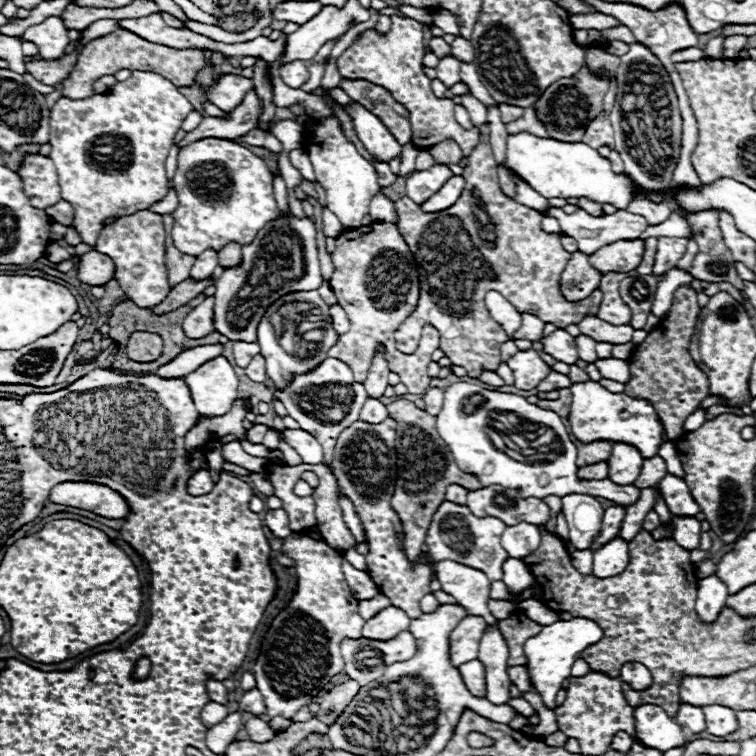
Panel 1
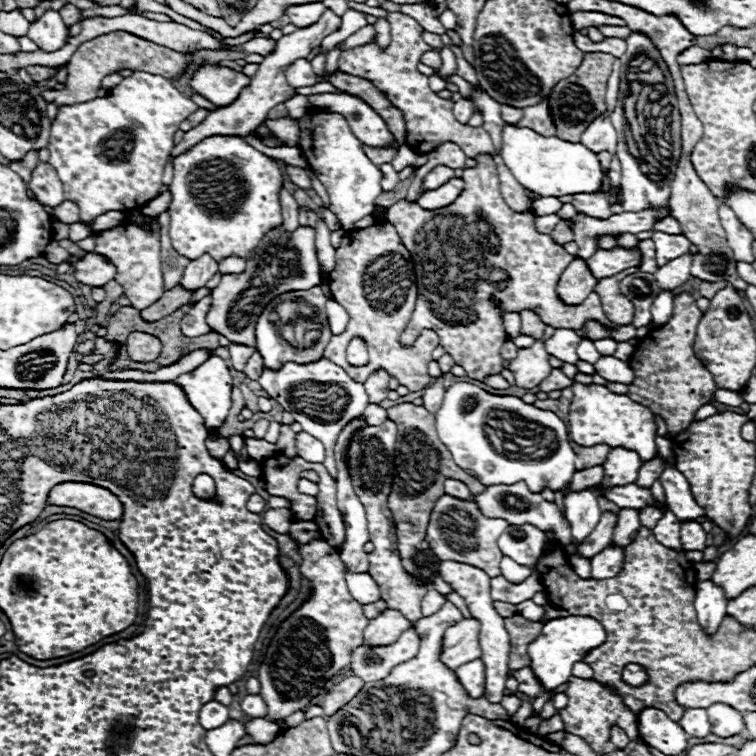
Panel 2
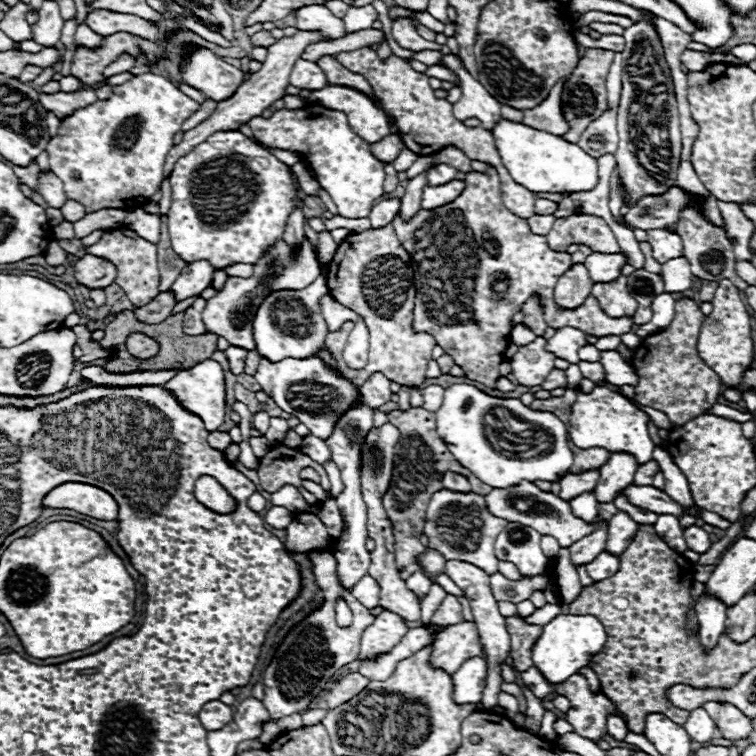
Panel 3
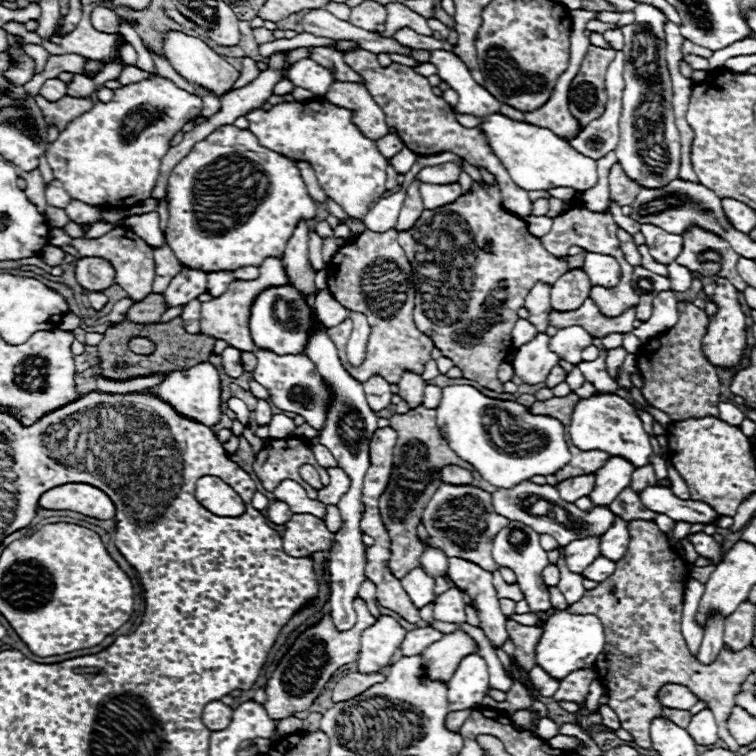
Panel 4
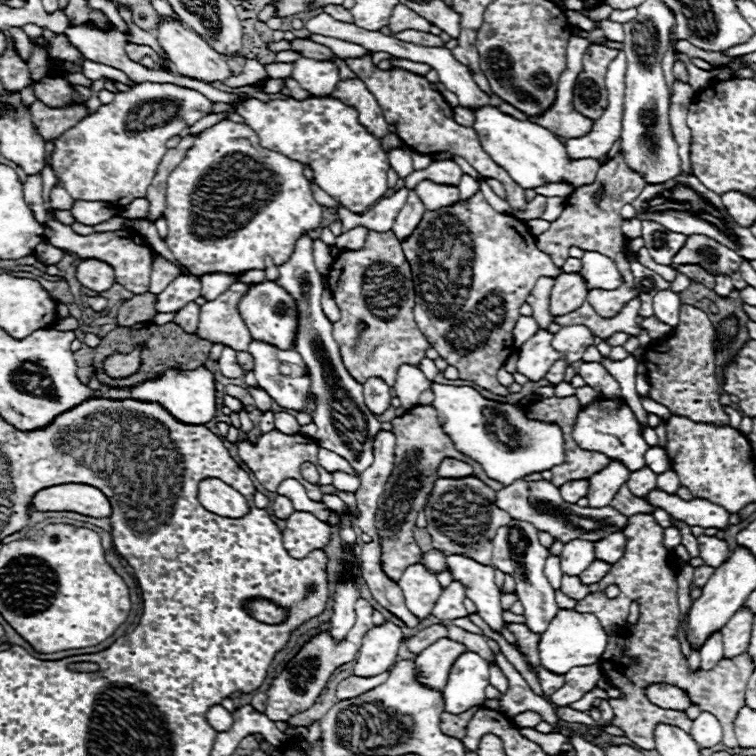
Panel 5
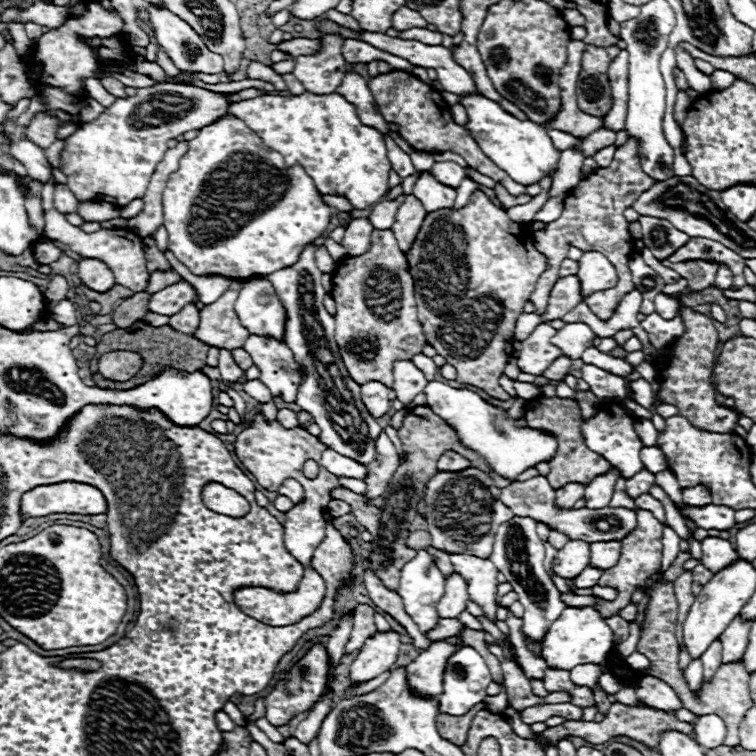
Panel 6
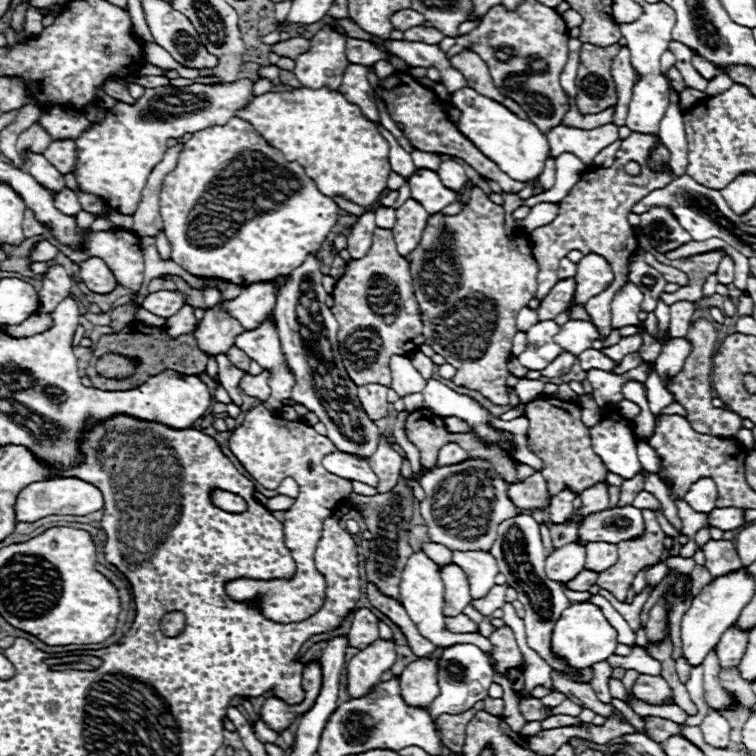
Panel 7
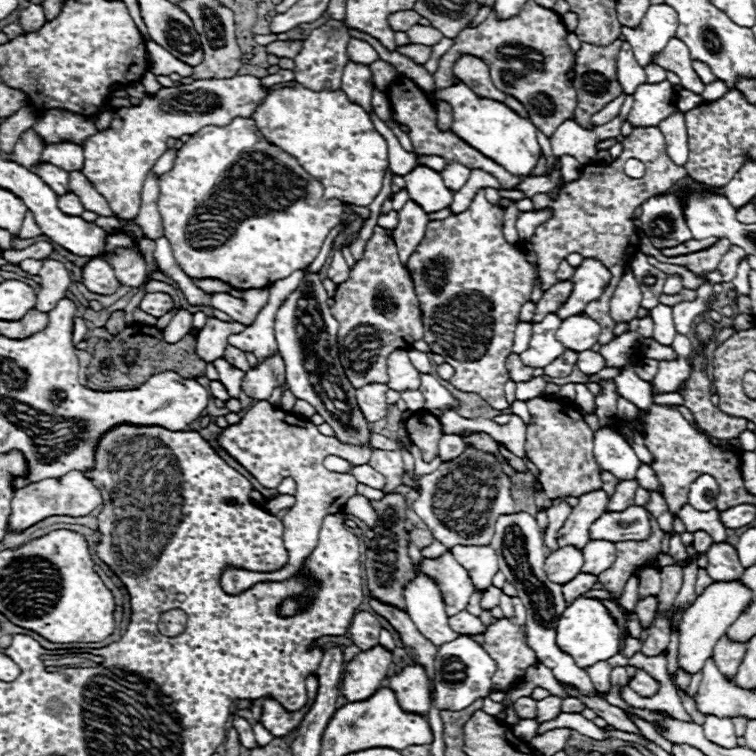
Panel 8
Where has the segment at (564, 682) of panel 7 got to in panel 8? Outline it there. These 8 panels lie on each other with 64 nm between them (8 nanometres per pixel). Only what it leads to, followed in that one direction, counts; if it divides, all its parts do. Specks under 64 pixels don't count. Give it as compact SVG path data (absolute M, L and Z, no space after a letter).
M564 686L566 688L566 692L568 692L568 696L578 696L588 708L592 708L594 712L596 712L596 716L600 716L600 718L604 718L610 726L614 726L616 730L622 730L622 732L630 732L630 734L640 734L640 730L636 728L636 724L620 710L620 708L616 708L616 706L612 706L612 704L608 704L606 700L602 700L602 698L594 698L594 696L582 696L582 694L578 694L574 688L570 688L570 686Z

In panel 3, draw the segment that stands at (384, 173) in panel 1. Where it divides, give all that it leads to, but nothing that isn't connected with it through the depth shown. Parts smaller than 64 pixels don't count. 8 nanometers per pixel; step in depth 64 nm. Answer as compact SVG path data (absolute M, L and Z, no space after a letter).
M386 164L384 166L384 172L386 172L386 180L384 180L384 192L392 192L394 188L396 188L396 184L398 184L398 172L394 170L394 166L392 164Z

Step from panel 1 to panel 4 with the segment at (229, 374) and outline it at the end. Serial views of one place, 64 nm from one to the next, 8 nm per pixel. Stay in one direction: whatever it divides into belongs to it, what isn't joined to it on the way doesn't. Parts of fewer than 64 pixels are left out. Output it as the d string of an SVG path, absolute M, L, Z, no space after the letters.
M202 362L190 370L180 370L180 372L170 372L158 386L146 388L146 392L162 398L164 402L168 402L170 406L174 406L174 410L178 410L178 414L202 422L204 426L214 426L220 416L220 378L218 378L218 370L208 364Z

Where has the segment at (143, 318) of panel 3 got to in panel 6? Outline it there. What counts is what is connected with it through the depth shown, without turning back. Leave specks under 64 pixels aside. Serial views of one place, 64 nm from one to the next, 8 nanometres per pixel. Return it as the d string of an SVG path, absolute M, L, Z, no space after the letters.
M138 292L130 298L126 298L114 312L112 312L112 322L116 328L122 328L122 326L130 326L138 320L144 318L144 314L148 312L148 300L150 300L150 294L148 292Z

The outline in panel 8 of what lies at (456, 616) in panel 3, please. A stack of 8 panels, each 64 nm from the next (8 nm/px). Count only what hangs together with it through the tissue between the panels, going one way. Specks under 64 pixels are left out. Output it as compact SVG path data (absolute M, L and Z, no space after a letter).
M450 550L438 558L422 558L420 570L428 578L434 578L434 584L438 586L438 590L442 590L442 600L446 604L448 616L454 616L468 606L468 600L474 592L474 584L466 568L462 568L454 560Z

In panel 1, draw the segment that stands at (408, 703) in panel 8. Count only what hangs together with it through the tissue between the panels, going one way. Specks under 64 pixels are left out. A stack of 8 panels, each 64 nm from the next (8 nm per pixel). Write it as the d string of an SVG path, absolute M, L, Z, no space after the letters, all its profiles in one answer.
M466 616L462 622L458 622L448 638L452 666L460 666L462 662L470 662L470 658L478 658L484 628L486 622L480 616Z

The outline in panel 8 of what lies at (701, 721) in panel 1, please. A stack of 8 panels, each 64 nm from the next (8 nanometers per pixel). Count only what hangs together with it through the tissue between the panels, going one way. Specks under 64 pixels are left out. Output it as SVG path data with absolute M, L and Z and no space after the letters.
M706 716L704 722L704 734L710 742L722 746L722 748L736 748L738 746L738 736L734 734L734 724L728 718L718 718L718 716Z

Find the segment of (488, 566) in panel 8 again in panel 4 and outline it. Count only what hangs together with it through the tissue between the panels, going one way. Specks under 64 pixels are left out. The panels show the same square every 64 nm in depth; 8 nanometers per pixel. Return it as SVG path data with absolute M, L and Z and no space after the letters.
M448 558L448 578L460 586L472 600L482 624L480 628L486 632L488 640L494 646L504 646L508 632L504 628L506 616L500 610L500 600L492 584L492 572L482 570L478 564L464 558Z

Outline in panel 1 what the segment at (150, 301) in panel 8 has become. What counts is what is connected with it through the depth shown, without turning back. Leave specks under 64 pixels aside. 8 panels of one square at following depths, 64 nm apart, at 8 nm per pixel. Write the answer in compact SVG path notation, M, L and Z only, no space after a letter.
M206 250L204 254L200 254L200 256L196 258L194 266L190 268L190 278L194 278L196 282L202 280L202 278L210 278L216 266L218 266L216 252L214 252L214 250Z

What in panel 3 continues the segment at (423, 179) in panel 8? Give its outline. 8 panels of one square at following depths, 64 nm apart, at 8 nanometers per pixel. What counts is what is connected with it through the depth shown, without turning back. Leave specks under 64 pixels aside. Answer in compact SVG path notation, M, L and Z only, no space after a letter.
M460 180L448 182L446 186L424 186L422 208L434 210L438 206L446 206L446 204L454 202L454 198L458 198L458 194L462 194L462 190L464 190L464 182L460 182Z

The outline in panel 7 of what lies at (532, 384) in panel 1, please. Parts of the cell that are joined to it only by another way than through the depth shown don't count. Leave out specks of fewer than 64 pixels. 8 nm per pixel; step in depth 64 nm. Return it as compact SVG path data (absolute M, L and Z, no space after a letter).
M544 320L534 324L528 330L528 346L518 356L520 364L528 370L544 370L556 356L562 354L562 348L554 342L560 326L554 320Z

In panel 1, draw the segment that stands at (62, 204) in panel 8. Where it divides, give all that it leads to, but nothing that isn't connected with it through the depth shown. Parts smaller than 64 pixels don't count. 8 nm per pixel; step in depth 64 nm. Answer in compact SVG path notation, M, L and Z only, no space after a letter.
M40 154L26 158L26 162L18 174L22 176L24 192L30 198L32 206L48 208L62 200L56 168L50 158L40 156Z

